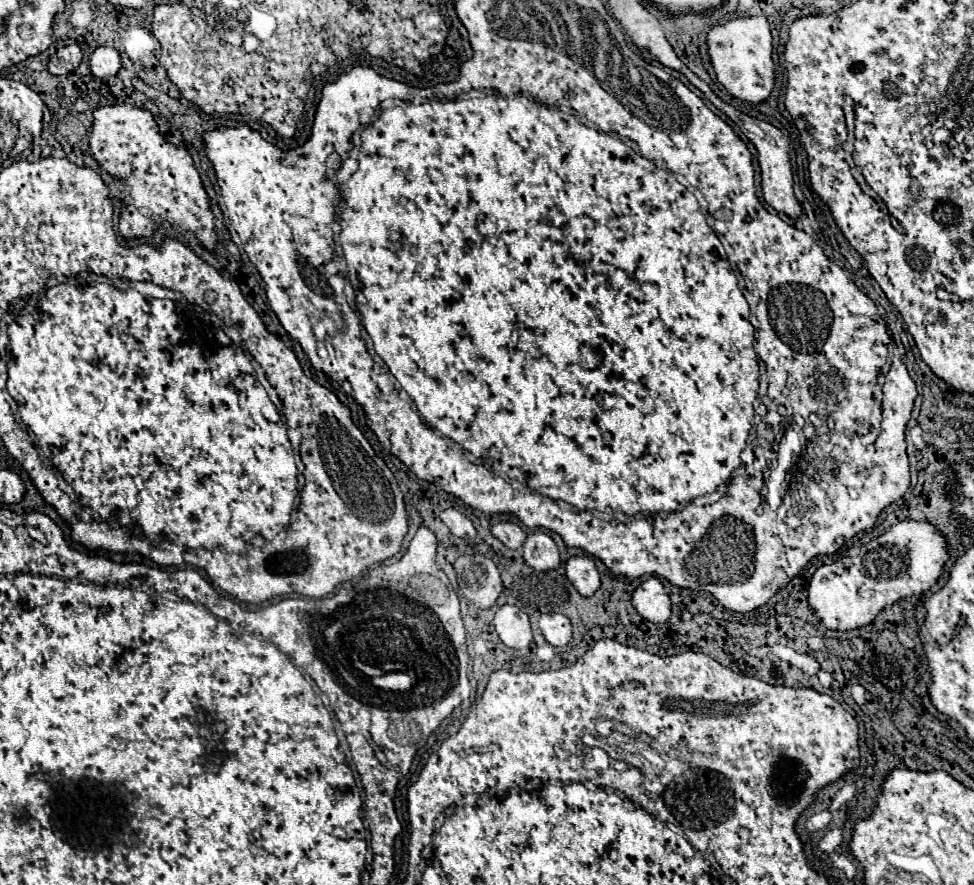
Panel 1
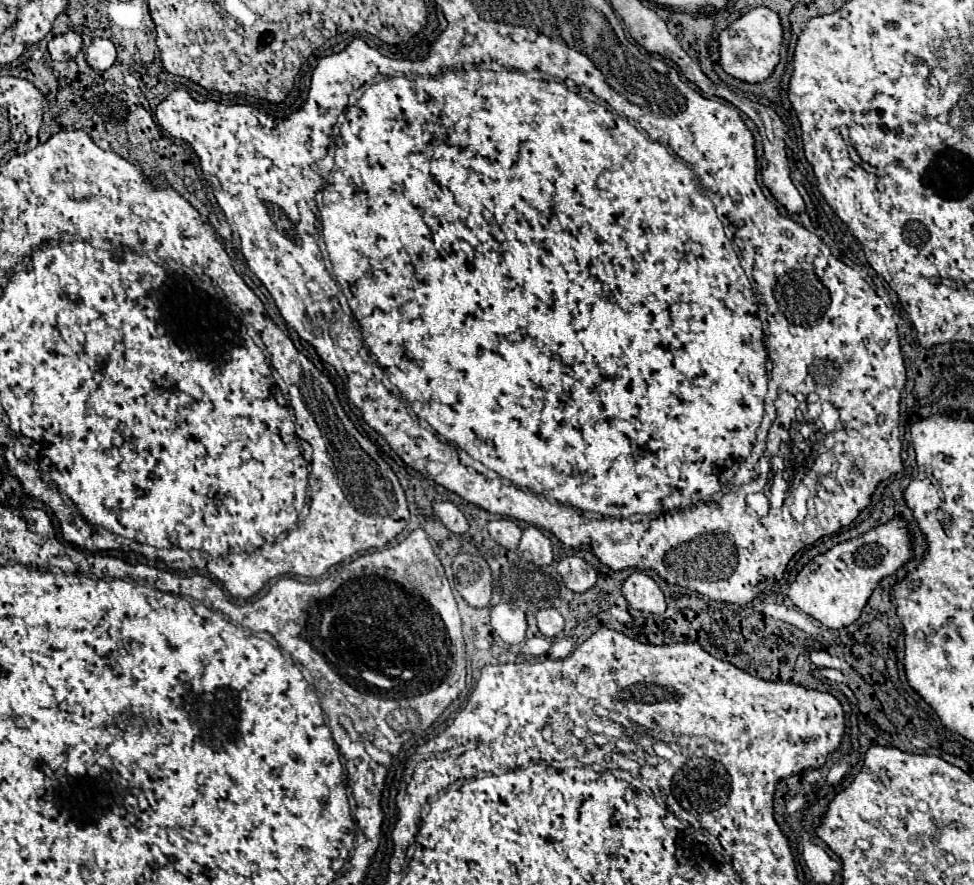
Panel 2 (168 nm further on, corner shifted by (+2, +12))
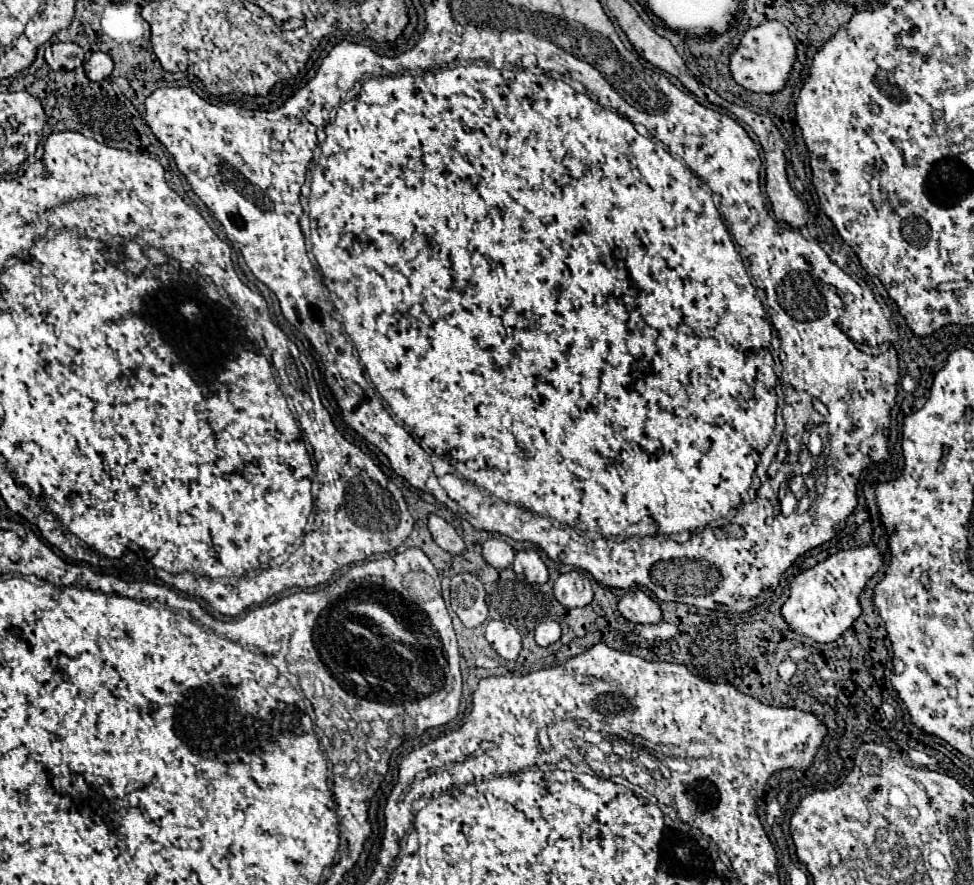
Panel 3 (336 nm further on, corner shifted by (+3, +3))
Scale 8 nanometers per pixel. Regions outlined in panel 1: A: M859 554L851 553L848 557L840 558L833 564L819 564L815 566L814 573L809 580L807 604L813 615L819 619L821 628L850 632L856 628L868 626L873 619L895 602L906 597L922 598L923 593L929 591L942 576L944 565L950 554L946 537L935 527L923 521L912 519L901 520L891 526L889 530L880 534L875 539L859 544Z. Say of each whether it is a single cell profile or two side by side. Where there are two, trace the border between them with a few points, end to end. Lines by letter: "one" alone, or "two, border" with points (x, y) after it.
A: one

